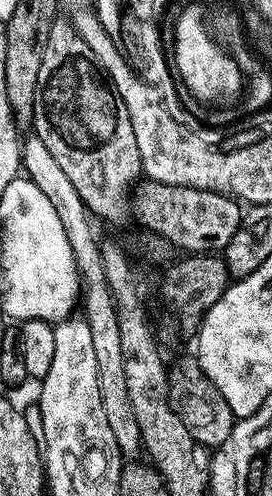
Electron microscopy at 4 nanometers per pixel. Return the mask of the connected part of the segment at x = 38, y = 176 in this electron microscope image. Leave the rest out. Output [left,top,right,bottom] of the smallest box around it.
[21,135,143,457]

